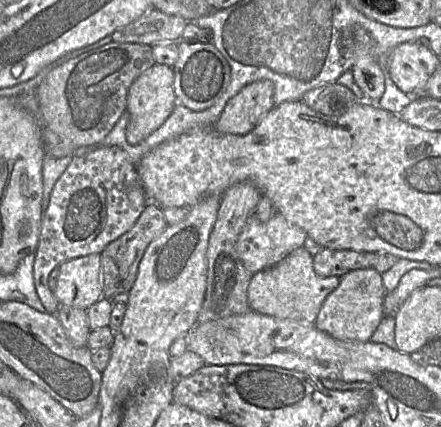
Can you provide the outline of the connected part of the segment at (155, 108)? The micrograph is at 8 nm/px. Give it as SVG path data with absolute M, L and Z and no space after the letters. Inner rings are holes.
M156 63L144 71L131 84L127 95L126 112L129 113L126 126L127 142L136 145L146 139L166 121L176 104L173 68Z

